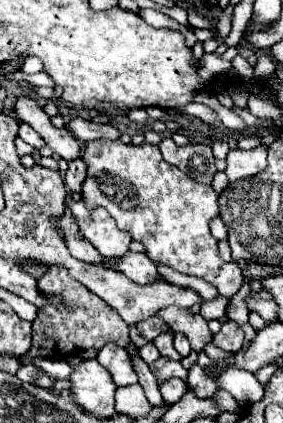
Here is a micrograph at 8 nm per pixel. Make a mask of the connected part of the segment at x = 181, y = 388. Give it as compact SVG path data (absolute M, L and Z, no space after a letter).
M171 378L169 382L161 384L161 386L159 386L159 390L161 390L161 394L163 394L165 402L175 404L175 402L179 402L179 400L181 400L181 396L187 392L187 384L185 384L185 380Z

